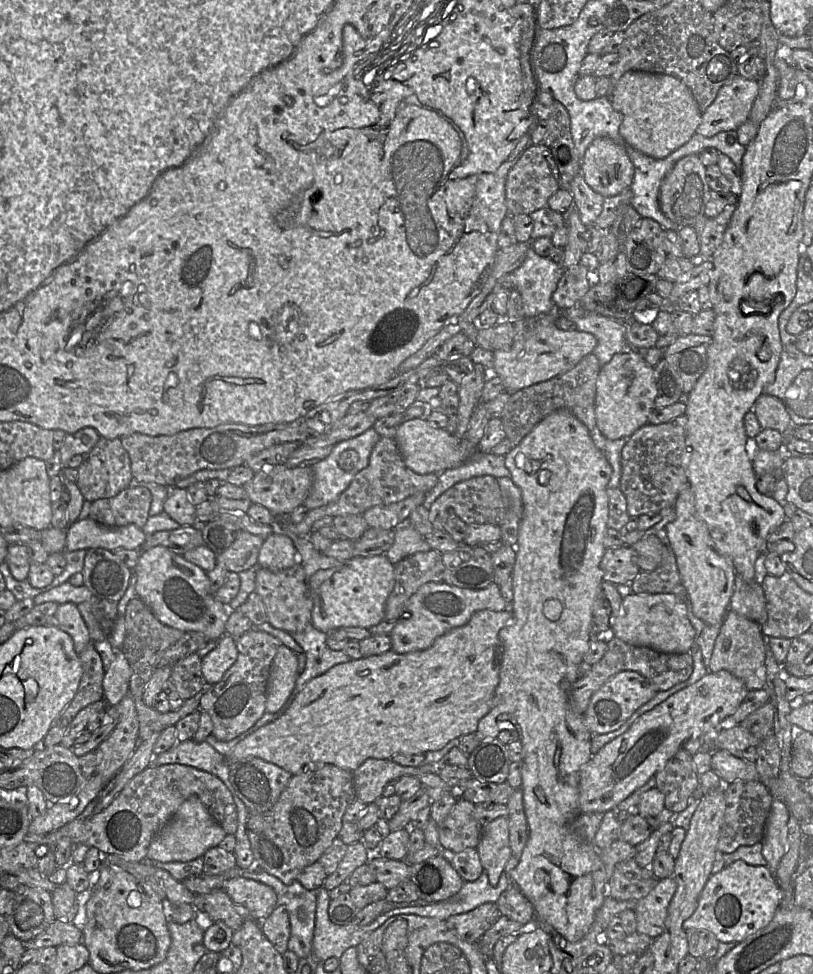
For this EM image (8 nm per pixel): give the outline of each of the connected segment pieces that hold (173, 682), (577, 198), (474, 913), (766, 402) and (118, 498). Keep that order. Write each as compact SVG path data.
M193 653L176 661L172 665L166 691L178 693L184 701L195 696L206 684L201 660L197 653Z
M578 174L569 187L573 195L573 207L579 213L581 222L586 226L593 226L600 215L604 197L595 192Z
M484 903L469 912L449 917L446 924L462 940L478 943L499 916L496 903Z
M762 393L756 400L752 411L762 429L777 430L780 433L791 432L792 420L777 397Z
M128 487L111 498L91 503L89 518L106 527L134 524L142 528L149 517L151 492L145 487Z

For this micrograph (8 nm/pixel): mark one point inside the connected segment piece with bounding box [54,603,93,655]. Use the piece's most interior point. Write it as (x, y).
(69, 619)

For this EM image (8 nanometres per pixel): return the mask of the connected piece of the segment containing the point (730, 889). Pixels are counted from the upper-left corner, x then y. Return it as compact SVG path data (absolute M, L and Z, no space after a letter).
M738 860L709 877L697 909L682 927L685 931L708 930L722 943L740 943L769 925L782 900L783 891L767 866L752 866Z

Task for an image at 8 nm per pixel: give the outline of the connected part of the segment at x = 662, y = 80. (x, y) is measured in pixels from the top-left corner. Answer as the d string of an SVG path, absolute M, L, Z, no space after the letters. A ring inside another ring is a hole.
M628 71L610 89L609 99L612 107L622 114L620 136L654 159L664 159L686 144L702 120L702 111L691 90L682 80L667 74Z

